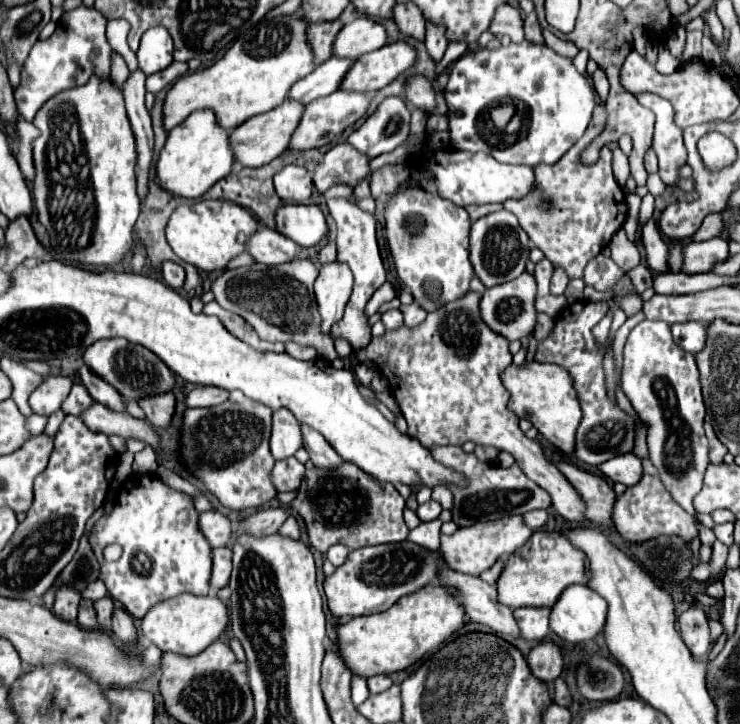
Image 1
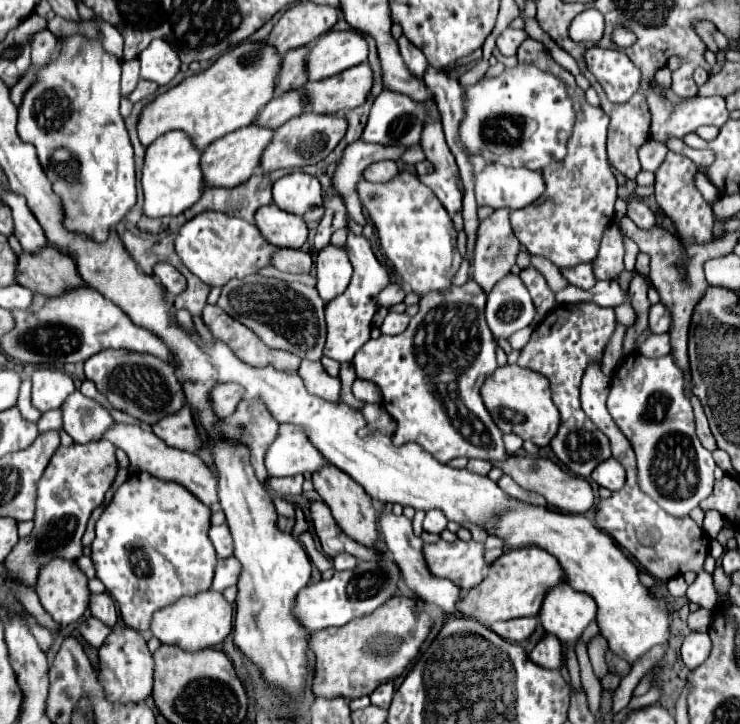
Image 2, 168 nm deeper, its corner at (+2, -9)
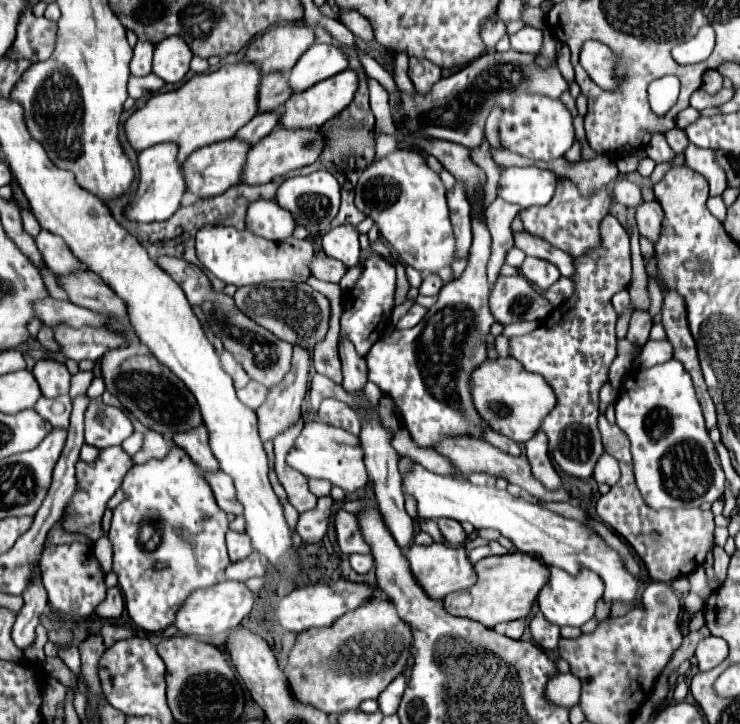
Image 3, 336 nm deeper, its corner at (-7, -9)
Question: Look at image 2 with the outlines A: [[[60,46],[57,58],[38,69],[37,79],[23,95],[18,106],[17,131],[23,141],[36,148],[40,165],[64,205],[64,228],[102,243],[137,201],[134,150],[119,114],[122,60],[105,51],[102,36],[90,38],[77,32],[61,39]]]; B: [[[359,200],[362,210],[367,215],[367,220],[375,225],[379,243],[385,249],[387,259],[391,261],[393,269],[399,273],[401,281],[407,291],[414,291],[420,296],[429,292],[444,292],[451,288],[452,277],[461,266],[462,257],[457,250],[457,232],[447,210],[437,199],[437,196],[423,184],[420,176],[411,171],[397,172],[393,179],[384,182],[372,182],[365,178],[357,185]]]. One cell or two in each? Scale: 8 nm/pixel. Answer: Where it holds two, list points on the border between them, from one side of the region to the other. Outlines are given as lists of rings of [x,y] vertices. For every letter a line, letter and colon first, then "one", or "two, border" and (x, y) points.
A: one
B: one

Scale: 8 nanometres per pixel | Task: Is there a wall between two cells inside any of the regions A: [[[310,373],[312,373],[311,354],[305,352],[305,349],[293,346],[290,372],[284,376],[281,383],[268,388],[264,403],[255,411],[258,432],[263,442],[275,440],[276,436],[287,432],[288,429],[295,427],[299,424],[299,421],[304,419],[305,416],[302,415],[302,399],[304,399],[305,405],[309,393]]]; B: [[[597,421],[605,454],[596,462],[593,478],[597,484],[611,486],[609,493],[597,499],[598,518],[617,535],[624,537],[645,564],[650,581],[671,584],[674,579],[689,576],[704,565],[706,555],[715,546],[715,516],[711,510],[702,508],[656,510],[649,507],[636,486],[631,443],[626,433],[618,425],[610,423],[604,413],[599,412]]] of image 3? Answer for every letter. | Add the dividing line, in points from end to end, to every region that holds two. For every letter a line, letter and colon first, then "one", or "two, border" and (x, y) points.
A: one
B: two, border (605, 453), (610, 454), (619, 464), (619, 479), (611, 486)

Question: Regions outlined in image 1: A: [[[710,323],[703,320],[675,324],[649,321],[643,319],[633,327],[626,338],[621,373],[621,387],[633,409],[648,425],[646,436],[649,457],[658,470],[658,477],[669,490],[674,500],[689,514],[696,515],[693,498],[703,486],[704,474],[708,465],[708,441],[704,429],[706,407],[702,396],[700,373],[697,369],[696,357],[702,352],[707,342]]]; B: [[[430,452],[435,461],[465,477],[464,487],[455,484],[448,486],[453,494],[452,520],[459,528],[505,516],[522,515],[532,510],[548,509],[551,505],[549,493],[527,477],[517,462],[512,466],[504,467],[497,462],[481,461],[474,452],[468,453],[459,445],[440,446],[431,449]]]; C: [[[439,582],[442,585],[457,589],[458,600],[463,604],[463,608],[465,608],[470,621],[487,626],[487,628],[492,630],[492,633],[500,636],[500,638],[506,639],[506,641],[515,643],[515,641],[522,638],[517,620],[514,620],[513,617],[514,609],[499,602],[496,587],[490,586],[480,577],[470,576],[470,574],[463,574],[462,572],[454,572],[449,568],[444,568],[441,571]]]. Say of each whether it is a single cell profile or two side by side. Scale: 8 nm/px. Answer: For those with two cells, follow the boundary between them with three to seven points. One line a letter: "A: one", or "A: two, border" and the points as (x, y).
A: two, border (670, 325), (672, 339), (681, 348), (695, 357)
B: one
C: one

